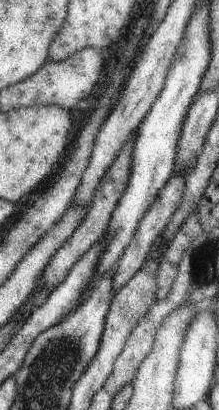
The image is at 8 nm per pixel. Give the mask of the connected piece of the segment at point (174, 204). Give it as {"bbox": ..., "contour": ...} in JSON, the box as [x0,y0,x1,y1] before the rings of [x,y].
{"bbox":[112,172,187,293],"contour":[[[186,172],[173,175],[167,185],[159,192],[158,198],[151,204],[149,211],[141,218],[131,243],[129,243],[125,248],[125,251],[120,255],[120,258],[117,260],[116,267],[114,268],[114,272],[112,273],[113,293],[119,291],[148,260],[152,245],[156,241],[157,237],[164,233],[171,216],[175,213],[175,210],[179,205],[181,205],[185,191],[185,177],[187,177]]]}

